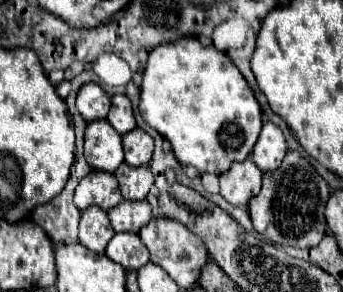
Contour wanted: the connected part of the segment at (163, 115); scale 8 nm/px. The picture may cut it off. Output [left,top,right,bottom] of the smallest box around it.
[140,37,262,173]

